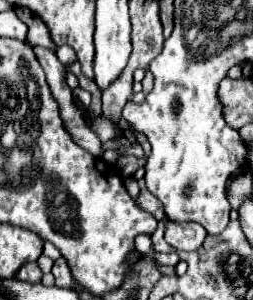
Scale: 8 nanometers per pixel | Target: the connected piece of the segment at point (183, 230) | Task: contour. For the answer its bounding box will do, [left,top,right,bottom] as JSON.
[165,220,207,252]

